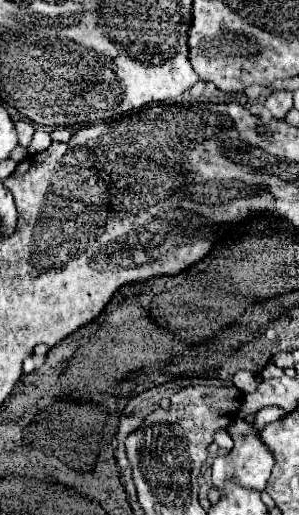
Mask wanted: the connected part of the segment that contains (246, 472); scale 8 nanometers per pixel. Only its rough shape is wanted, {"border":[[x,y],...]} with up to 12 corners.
{"border":[[254,421],[228,425],[234,449],[216,457],[214,487],[262,491],[276,463]]}

